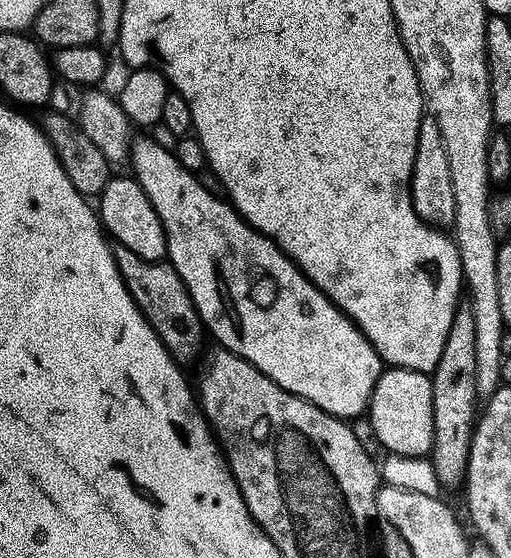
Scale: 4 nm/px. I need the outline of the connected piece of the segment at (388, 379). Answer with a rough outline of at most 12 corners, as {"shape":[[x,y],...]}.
{"shape":[[384,367],[369,417],[392,456],[433,446],[426,372]]}

